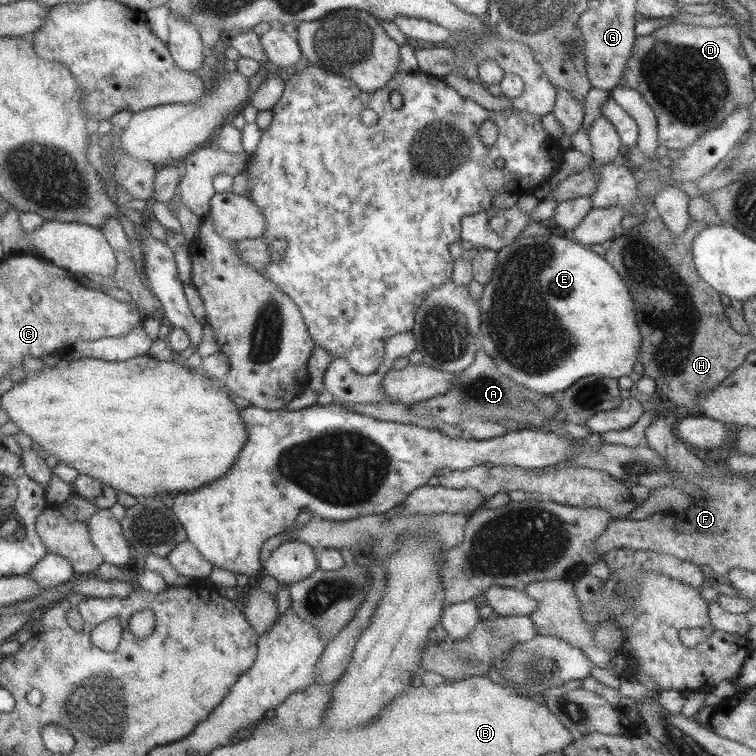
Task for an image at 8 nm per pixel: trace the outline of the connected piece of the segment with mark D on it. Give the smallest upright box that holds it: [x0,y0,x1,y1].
[618,21,755,150]

